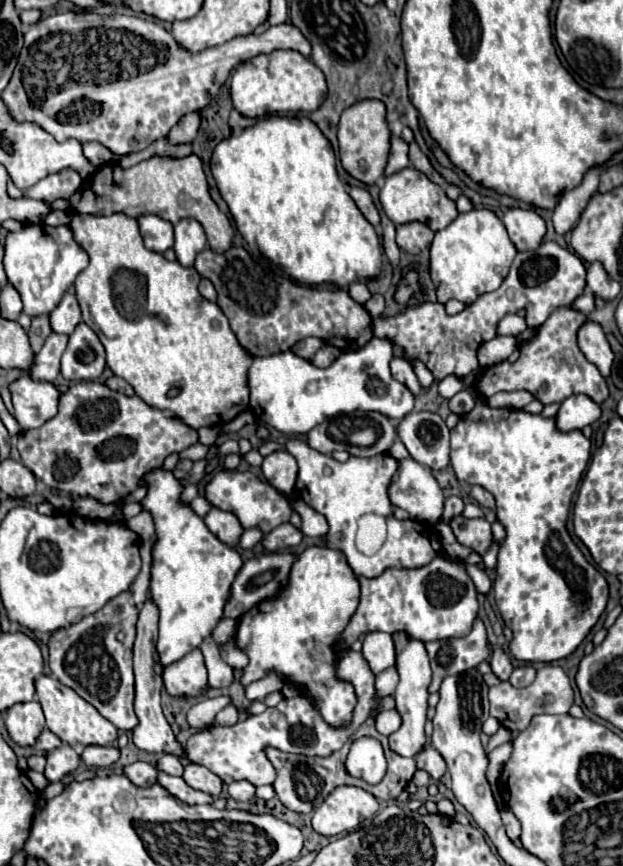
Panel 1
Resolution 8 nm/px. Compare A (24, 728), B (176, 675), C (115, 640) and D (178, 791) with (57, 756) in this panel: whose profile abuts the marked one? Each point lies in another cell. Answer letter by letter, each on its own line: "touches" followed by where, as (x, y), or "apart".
A: apart
B: apart
C: apart
D: apart

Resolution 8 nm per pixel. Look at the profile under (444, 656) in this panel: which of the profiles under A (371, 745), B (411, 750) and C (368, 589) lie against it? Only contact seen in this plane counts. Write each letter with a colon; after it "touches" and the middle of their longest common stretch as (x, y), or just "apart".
A: apart
B: touches (430, 668)
C: touches (453, 637)

